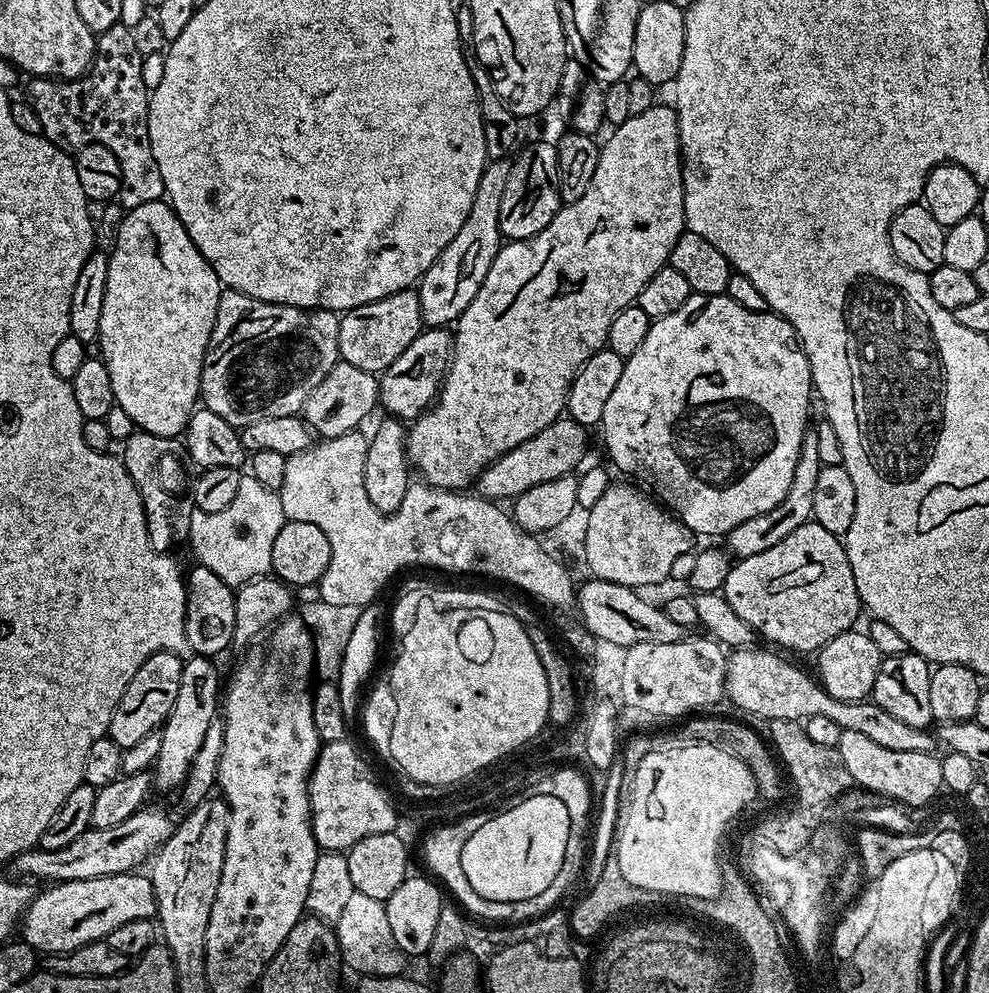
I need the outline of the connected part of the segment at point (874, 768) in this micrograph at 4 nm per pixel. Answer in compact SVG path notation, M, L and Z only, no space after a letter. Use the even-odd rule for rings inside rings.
M841 732L838 747L846 770L850 770L853 785L869 792L876 792L889 801L928 804L944 788L942 766L932 752L901 754L898 750L886 750L886 746L870 742L870 738L865 738L860 732Z

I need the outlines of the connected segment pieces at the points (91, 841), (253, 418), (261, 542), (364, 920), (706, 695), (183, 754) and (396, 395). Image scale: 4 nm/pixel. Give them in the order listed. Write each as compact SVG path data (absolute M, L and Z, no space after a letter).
M145 806L126 822L105 828L87 828L74 842L61 846L59 850L42 850L39 846L27 848L10 861L11 875L24 882L86 882L90 878L106 878L110 874L137 871L159 852L160 847L170 838L174 819L164 808Z
M221 291L214 330L210 334L208 352L204 355L204 365L200 375L200 394L203 407L218 414L218 418L226 418L226 422L230 422L237 430L250 426L250 422L259 422L261 418L286 418L297 415L303 409L306 398L310 398L310 390L314 390L314 386L318 386L318 382L322 382L322 378L326 378L326 374L330 374L332 367L340 360L340 351L338 350L339 325L340 316L325 308L299 308L285 304L271 304L270 302L262 302L258 298L250 298L241 292Z
M244 474L239 480L235 501L226 509L212 512L193 509L188 546L191 546L197 563L237 588L271 573L274 540L285 521L279 493L262 485L251 474Z
M354 891L342 914L334 921L340 958L360 976L399 976L405 971L406 957L394 942L394 933L386 919L384 901L369 898L366 894Z
M700 636L665 644L632 644L626 652L626 680L622 682L620 696L632 700L640 712L656 711L660 716L687 717L691 708L708 710L723 701L728 656L717 641Z
M189 655L182 663L182 678L178 681L178 698L159 729L162 734L162 747L154 765L154 784L159 788L176 788L183 785L190 766L206 734L218 720L218 709L222 704L222 676L216 669L217 661L207 656Z
M425 327L421 330L414 342L410 342L410 346L406 346L406 350L402 350L402 354L394 358L394 362L390 362L388 369L379 373L379 407L385 408L389 417L405 422L416 420L423 412L427 412L443 385L453 347L454 336L447 327Z

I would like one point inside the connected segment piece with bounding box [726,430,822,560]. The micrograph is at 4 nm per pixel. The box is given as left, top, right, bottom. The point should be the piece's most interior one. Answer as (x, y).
(756, 535)

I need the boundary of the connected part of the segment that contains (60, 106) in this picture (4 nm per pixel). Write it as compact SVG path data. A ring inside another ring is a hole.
M125 24L110 26L96 36L96 54L92 67L77 80L32 78L27 82L29 104L41 122L41 133L54 146L74 154L87 144L101 144L114 150L120 163L118 204L127 210L146 206L146 202L164 200L166 193L158 162L150 150L148 98L150 84L144 81L144 60L136 45L137 33Z

